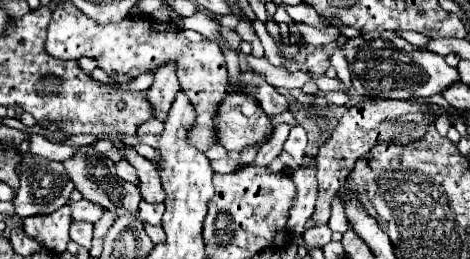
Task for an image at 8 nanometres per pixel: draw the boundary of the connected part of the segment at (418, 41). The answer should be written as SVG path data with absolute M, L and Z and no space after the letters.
M399 31L397 33L398 37L401 37L405 39L407 42L412 44L415 48L420 48L428 42L428 40L431 40L431 38L428 38L427 36L424 36L423 34L420 34L418 32L411 32L411 31Z

